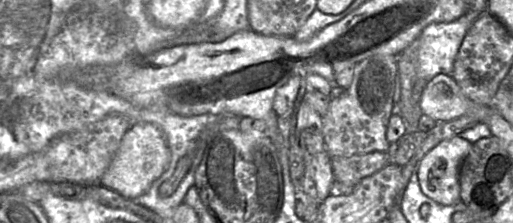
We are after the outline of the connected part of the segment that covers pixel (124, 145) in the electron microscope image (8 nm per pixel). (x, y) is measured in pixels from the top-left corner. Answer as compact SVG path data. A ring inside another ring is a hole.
M148 122L131 124L121 140L101 184L126 199L136 199L144 194L150 185L162 175L170 159L171 153L165 136L156 125Z

